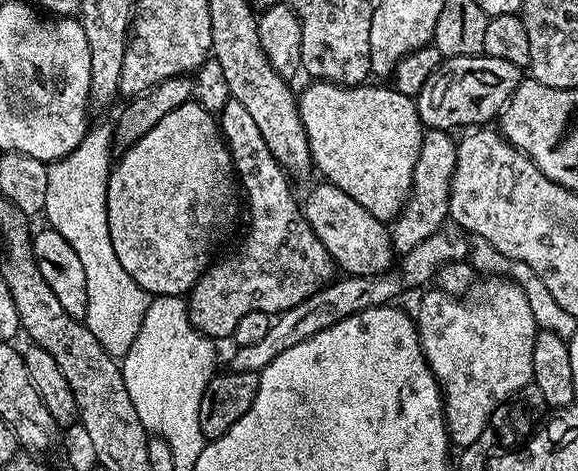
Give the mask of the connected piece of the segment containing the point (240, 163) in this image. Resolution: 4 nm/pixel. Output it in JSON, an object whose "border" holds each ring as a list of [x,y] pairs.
{"border":[[[229,99],[226,107],[219,111],[218,124],[220,133],[224,136],[224,144],[232,156],[232,165],[236,168],[239,184],[242,186],[246,217],[248,213],[248,234],[241,239],[240,246],[229,257],[224,257],[221,261],[213,260],[209,264],[196,280],[196,286],[192,288],[191,293],[187,294],[186,304],[188,317],[197,331],[213,339],[228,339],[233,336],[238,319],[242,319],[242,315],[250,315],[250,311],[279,315],[290,307],[298,307],[298,303],[302,303],[311,293],[324,288],[333,280],[334,262],[304,217],[301,202],[292,198],[292,189],[288,186],[289,174],[277,166],[276,160],[266,147],[266,139],[262,139],[262,131],[258,131],[258,123],[250,119],[246,107]]]}

